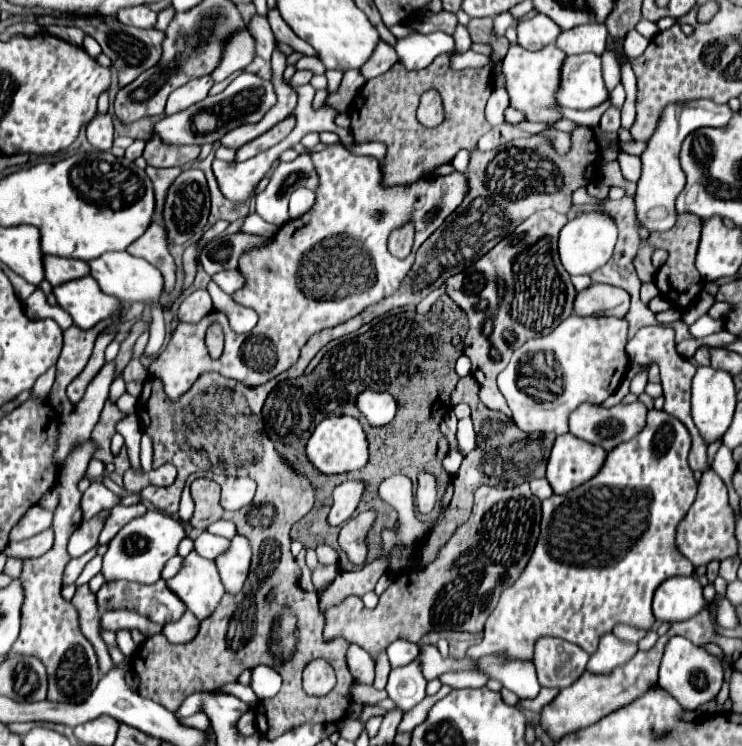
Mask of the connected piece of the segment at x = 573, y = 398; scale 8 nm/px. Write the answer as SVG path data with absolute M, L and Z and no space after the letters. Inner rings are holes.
M568 316L568 320L564 320L560 326L556 326L550 334L546 336L538 336L538 338L532 338L532 340L526 340L518 350L514 350L512 358L510 358L510 364L498 374L498 388L500 392L504 394L510 410L512 410L512 420L516 422L516 426L524 432L556 432L556 434L564 434L568 432L568 416L570 412L574 412L580 404L584 402L592 402L592 404L602 404L610 394L614 394L618 390L618 386L622 384L622 380L626 378L626 372L630 368L630 360L624 352L626 348L626 342L628 342L628 322L622 320L622 318L580 318L580 316Z

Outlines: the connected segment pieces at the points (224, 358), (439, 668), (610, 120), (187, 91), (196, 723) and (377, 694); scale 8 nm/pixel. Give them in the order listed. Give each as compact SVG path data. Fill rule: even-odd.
M340 142L324 148L322 152L310 154L316 174L318 174L318 188L316 188L316 202L314 206L296 220L288 220L288 224L280 226L278 232L264 244L264 248L252 248L240 256L240 270L246 276L244 288L232 294L232 300L242 306L250 306L258 310L258 324L252 332L248 334L236 334L228 326L228 318L222 312L210 312L206 314L200 322L196 324L186 324L180 322L176 332L172 334L172 340L160 352L160 356L150 364L150 374L158 376L164 382L164 390L168 392L168 398L176 400L182 396L194 380L202 372L218 372L226 378L234 378L246 386L260 386L264 380L270 380L278 376L280 372L288 370L300 354L300 348L306 344L306 340L324 328L332 328L334 324L346 322L348 318L360 314L364 308L370 304L380 302L382 298L394 294L404 280L404 276L410 272L414 264L414 254L422 246L422 242L458 208L460 200L464 200L464 192L468 192L468 178L464 172L454 170L448 176L438 176L430 180L418 180L416 184L410 186L400 186L400 188L384 188L380 184L382 172L378 166L378 160L372 156L360 156L348 152L348 148ZM412 222L416 228L416 238L414 238L414 248L410 256L404 260L392 256L386 248L386 238L388 232L394 232L400 224ZM212 322L220 322L226 334L224 342L224 352L218 360L212 360L208 356L206 344L204 344L204 332ZM270 344L276 356L270 356Z
M434 644L422 646L420 648L420 670L426 680L434 680L444 672L454 672L454 670L466 670L470 666L470 660L452 660L452 658L442 658L440 652L434 650Z
M610 106L610 108L602 114L600 128L606 130L606 132L618 132L618 128L620 128L620 108Z
M204 76L204 78L196 78L196 80L190 80L188 84L184 84L182 88L174 90L170 96L168 96L168 104L166 104L166 114L176 114L200 100L204 100L208 96L208 90L210 86L214 84L214 80L210 76Z
M194 714L190 718L176 718L182 726L188 726L188 728L196 728L196 730L204 730L210 726L210 720L204 716L204 714Z
M354 684L352 686L352 698L358 702L358 704L378 704L382 702L384 698L388 698L386 690L376 690L374 686L364 686L364 684Z

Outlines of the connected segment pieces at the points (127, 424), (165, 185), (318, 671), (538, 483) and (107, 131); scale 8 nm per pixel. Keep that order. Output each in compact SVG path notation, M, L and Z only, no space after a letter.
M128 414L124 416L118 424L116 424L116 432L124 436L124 444L128 448L130 454L130 462L132 468L140 466L140 438L142 438L142 424L140 418L136 414Z
M148 166L146 168L146 174L148 178L152 180L154 184L154 196L156 196L156 220L164 226L162 222L162 210L164 210L164 196L168 192L168 188L172 186L172 180L176 180L176 176L180 174L182 170L180 168L152 168Z
M312 660L304 668L304 692L310 696L326 696L336 686L334 668L326 660Z
M542 478L542 480L532 480L532 482L530 482L530 488L532 488L532 492L534 492L540 500L546 500L546 498L550 498L550 496L554 494L546 478Z
M108 112L96 114L86 126L86 138L98 150L110 150L112 148L112 140L114 140L112 132L114 132L112 116Z

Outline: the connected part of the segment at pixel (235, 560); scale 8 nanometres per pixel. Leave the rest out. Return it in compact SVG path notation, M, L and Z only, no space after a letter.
M234 536L230 540L228 552L222 552L216 558L216 566L222 578L222 584L228 592L240 592L244 586L244 580L248 576L250 566L250 544L244 536Z

